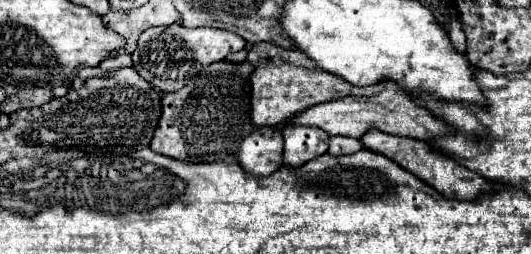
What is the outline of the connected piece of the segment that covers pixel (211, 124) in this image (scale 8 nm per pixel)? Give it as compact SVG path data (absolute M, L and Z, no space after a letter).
M218 61L202 69L180 91L166 93L162 97L162 115L150 141L150 149L160 155L192 163L234 159L244 137L254 131L250 119L252 71L254 67L248 61L242 65Z

